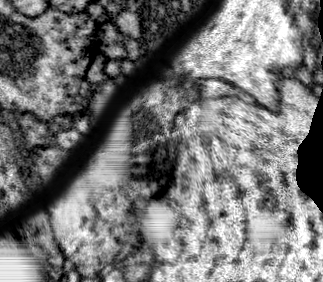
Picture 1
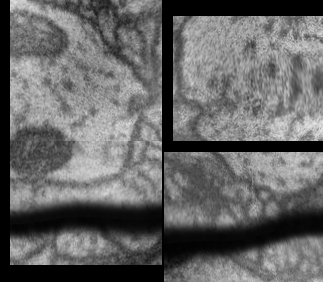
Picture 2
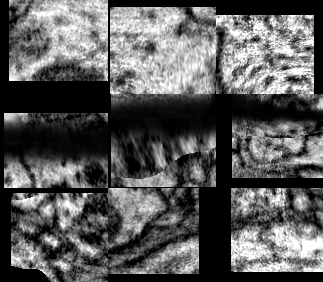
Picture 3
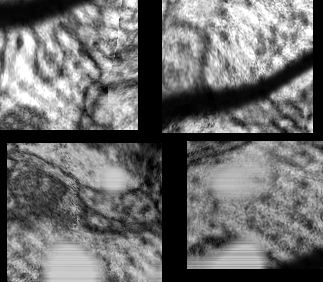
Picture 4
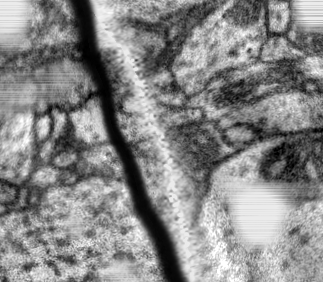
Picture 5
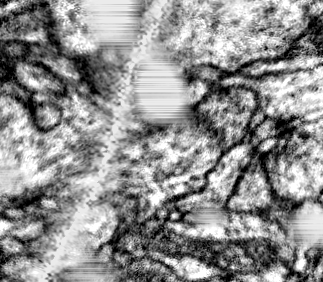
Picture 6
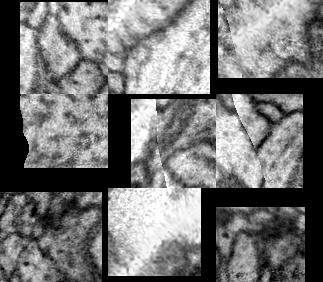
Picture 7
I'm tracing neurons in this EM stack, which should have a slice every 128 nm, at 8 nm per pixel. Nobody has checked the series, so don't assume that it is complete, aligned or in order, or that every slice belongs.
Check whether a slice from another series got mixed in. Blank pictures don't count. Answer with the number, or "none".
6

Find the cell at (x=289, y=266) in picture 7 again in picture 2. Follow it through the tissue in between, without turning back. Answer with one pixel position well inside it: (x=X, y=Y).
(x=277, y=256)

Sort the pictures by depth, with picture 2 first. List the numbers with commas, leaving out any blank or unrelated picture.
2, 7, 5, 4, 1, 3

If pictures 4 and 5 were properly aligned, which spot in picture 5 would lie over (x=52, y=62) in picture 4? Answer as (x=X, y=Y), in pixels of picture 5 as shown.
(x=216, y=70)

